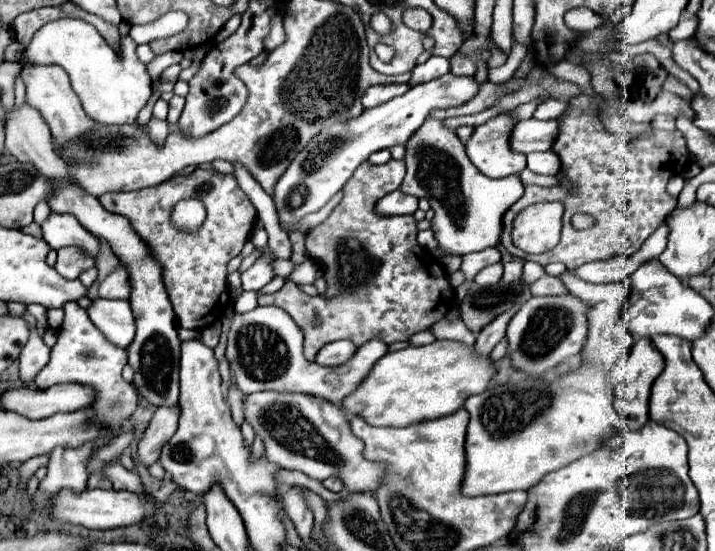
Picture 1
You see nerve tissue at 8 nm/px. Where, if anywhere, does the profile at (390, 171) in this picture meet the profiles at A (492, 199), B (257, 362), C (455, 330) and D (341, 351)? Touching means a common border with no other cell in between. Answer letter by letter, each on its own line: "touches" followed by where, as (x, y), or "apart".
A: touches (404, 173)
B: touches (285, 312)
C: touches (438, 320)
D: touches (332, 342)

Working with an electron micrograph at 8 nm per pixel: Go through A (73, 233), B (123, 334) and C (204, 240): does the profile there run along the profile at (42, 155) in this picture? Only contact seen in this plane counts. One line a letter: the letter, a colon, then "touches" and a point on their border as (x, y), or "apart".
A: touches (78, 221)
B: touches (134, 322)
C: touches (150, 254)

